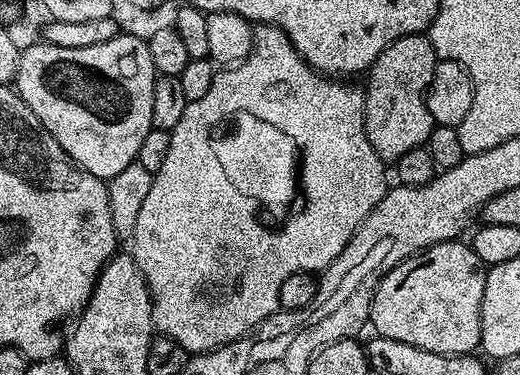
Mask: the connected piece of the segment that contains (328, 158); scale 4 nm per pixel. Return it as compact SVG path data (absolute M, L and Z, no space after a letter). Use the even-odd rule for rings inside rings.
M258 24L253 39L252 53L244 61L218 71L207 95L189 101L179 123L169 130L171 147L167 147L163 167L153 174L151 191L139 211L139 223L135 223L131 238L132 259L153 298L154 330L175 339L190 355L209 353L238 341L278 312L283 279L287 279L287 275L328 269L343 247L347 247L365 216L387 192L386 162L375 155L375 147L371 147L365 130L364 88L356 89L349 85L353 83L342 83L318 73L301 58L291 39L279 27ZM228 113L249 113L273 124L283 130L299 150L299 193L305 196L305 202L298 213L288 214L289 222L278 233L265 225L257 225L258 210L247 195L227 191L223 167L219 167L219 159L215 159L214 138L209 137L209 132Z

